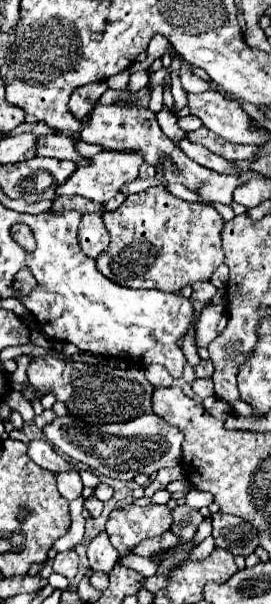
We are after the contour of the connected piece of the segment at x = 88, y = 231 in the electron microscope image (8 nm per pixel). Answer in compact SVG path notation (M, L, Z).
M84 215L82 223L78 227L78 241L82 251L96 259L110 243L110 235L104 229L104 221L100 215Z

